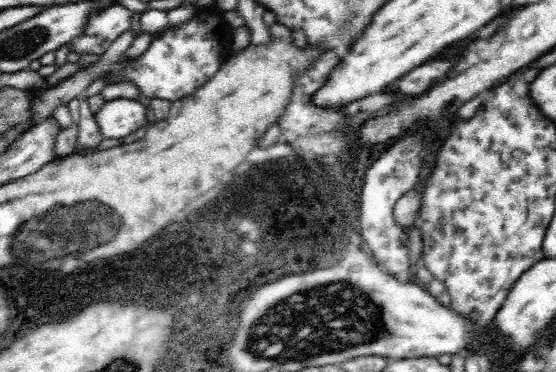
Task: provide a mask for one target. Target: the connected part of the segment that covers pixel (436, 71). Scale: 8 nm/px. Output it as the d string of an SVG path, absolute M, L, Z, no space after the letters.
M448 60L422 64L420 68L414 68L404 78L398 80L398 90L404 94L420 94L420 92L428 90L436 80L440 80L442 74L450 72L450 68L452 68L452 62L448 62Z

